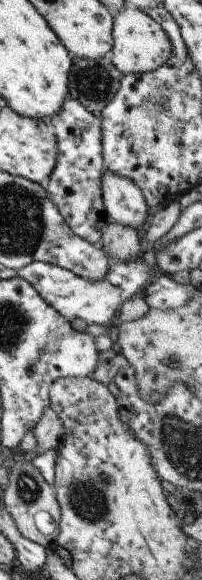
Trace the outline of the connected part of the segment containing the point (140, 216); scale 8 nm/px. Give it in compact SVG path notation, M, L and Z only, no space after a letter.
M105 169L100 180L100 187L102 188L104 207L110 222L117 221L123 226L130 226L135 230L141 224L147 223L147 214L152 212L151 207L147 204L141 189L130 178L121 177L120 174Z

